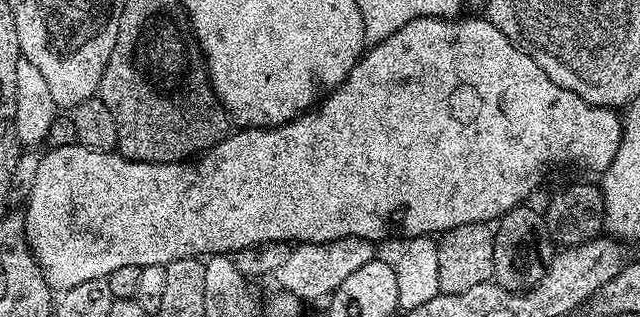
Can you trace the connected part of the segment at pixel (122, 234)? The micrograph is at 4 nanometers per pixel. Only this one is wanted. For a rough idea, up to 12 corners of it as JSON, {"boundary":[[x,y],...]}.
{"boundary":[[419,17],[192,161],[49,149],[54,292],[500,220],[622,116]]}

